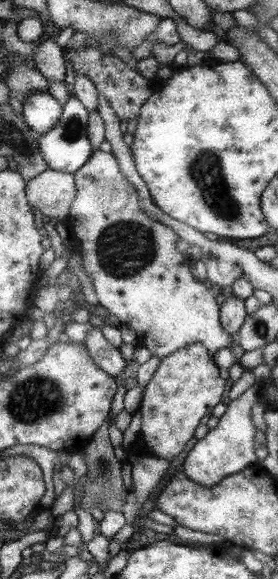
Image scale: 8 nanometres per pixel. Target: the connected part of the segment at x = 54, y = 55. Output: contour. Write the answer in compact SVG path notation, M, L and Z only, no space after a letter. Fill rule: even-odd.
M46 38L33 48L33 59L35 67L46 80L66 82L67 89L72 93L71 80L65 76L66 62L62 46L56 44L52 38Z

